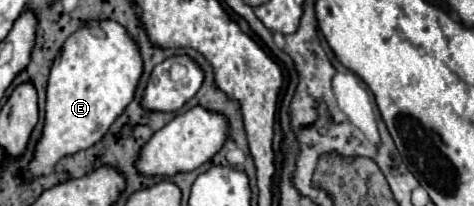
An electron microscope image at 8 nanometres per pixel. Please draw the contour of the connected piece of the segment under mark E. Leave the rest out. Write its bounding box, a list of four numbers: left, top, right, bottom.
[29,18,143,178]

